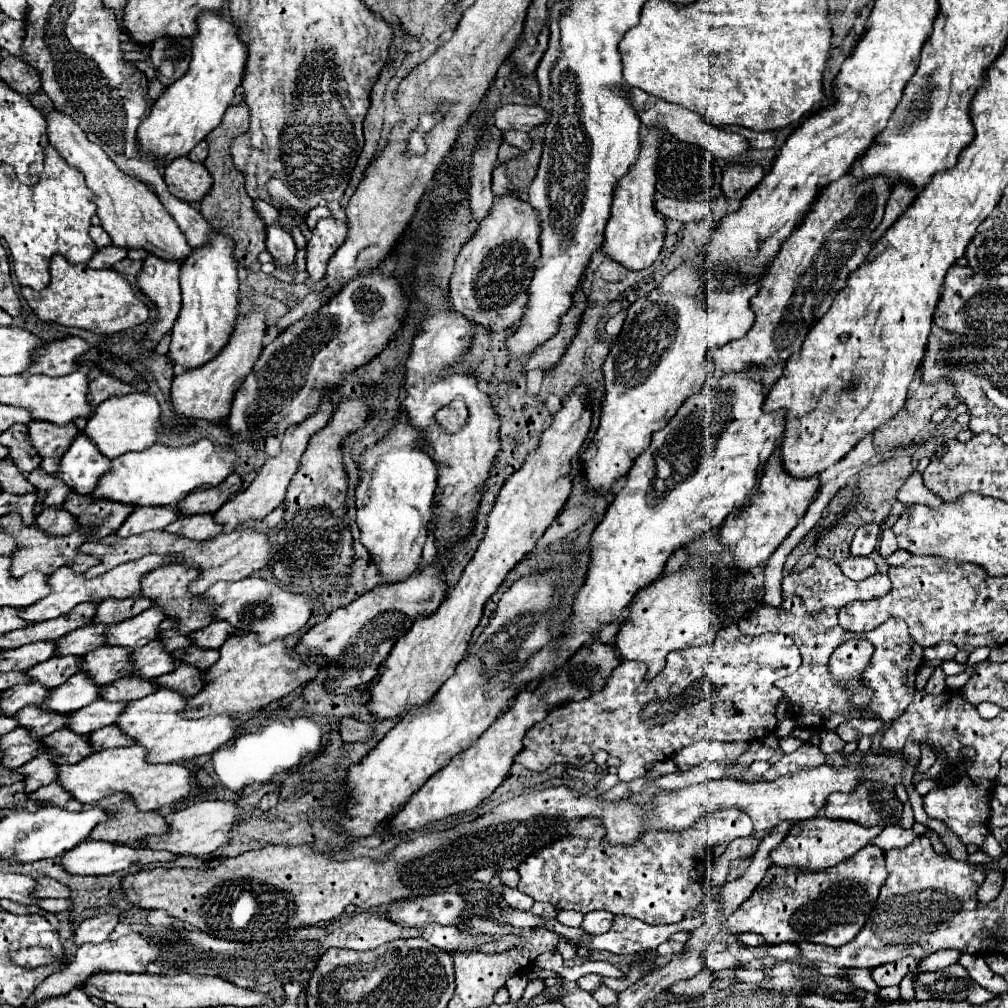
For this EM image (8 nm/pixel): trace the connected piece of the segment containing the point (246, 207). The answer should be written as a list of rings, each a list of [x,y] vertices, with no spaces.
[[[241,102],[237,106],[231,106],[225,112],[221,124],[205,138],[209,144],[209,156],[203,164],[213,178],[213,186],[201,202],[201,214],[209,222],[217,220],[217,224],[221,224],[221,228],[225,228],[225,232],[229,232],[229,236],[233,236],[233,240],[237,242],[239,264],[245,268],[255,268],[255,266],[259,266],[259,254],[263,250],[267,250],[267,246],[265,246],[265,222],[257,212],[249,214],[249,210],[255,208],[253,198],[247,194],[245,176],[241,172],[237,172],[237,168],[233,164],[233,156],[231,156],[231,142],[235,140],[235,136],[243,134],[247,128],[249,128],[249,108]]]

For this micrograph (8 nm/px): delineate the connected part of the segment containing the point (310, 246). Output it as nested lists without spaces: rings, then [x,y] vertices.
[[[321,218],[307,242],[307,274],[311,280],[319,282],[325,276],[327,262],[331,254],[345,240],[347,224],[337,218]]]

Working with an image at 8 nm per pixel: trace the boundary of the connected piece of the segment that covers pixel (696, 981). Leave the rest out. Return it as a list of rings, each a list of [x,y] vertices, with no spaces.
[[[699,972],[695,978],[689,980],[681,980],[677,984],[673,984],[669,990],[675,994],[685,994],[685,996],[693,996],[693,994],[705,994],[711,984],[715,982],[715,976],[711,972]]]

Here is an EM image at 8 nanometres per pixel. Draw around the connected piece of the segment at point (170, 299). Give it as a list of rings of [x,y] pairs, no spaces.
[[[147,254],[143,270],[137,276],[141,290],[157,304],[159,316],[153,328],[143,342],[145,350],[153,350],[163,334],[173,328],[173,322],[181,308],[181,288],[179,288],[179,270],[183,260],[163,260],[155,254]]]

